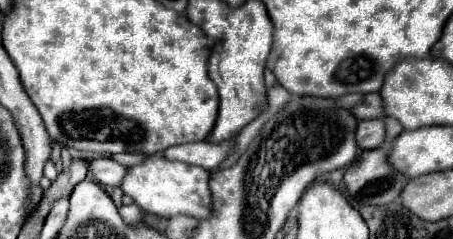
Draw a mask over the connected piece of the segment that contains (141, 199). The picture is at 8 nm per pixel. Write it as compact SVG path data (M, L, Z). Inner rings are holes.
M149 155L141 165L129 167L129 175L123 179L121 189L145 213L157 219L189 215L197 221L205 221L213 209L211 191L209 191L209 171L203 167L185 165L181 161L169 161L163 155Z

